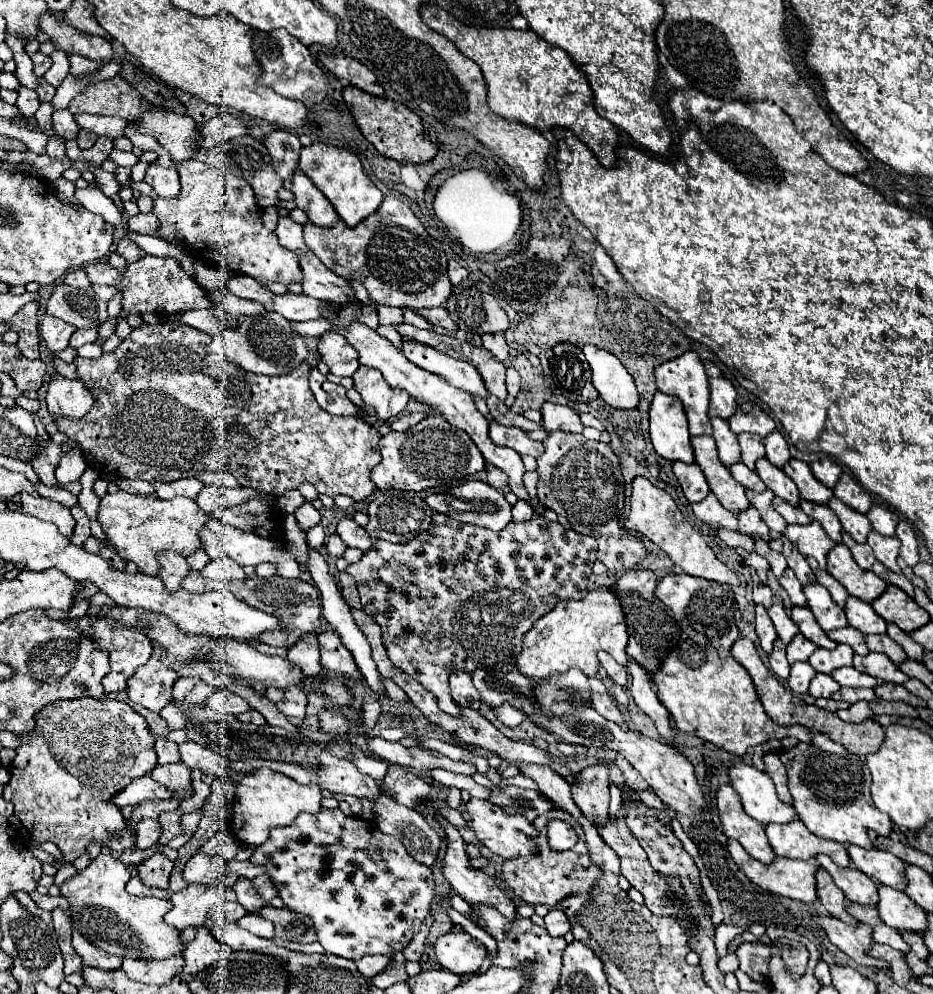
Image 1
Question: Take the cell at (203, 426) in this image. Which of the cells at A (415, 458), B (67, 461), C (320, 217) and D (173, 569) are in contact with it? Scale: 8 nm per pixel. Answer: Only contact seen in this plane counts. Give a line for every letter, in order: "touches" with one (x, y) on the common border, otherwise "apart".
A: touches (375, 465)
B: touches (83, 457)
C: apart
D: apart

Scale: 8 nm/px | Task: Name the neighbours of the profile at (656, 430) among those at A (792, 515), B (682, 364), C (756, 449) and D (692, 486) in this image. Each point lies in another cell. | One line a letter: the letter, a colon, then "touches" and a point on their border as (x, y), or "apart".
A: apart
B: touches (682, 405)
C: apart
D: touches (683, 462)

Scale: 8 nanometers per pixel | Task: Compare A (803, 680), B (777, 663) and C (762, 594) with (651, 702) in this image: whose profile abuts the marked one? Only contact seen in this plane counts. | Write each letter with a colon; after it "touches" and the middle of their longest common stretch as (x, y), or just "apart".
A: apart
B: apart
C: apart

